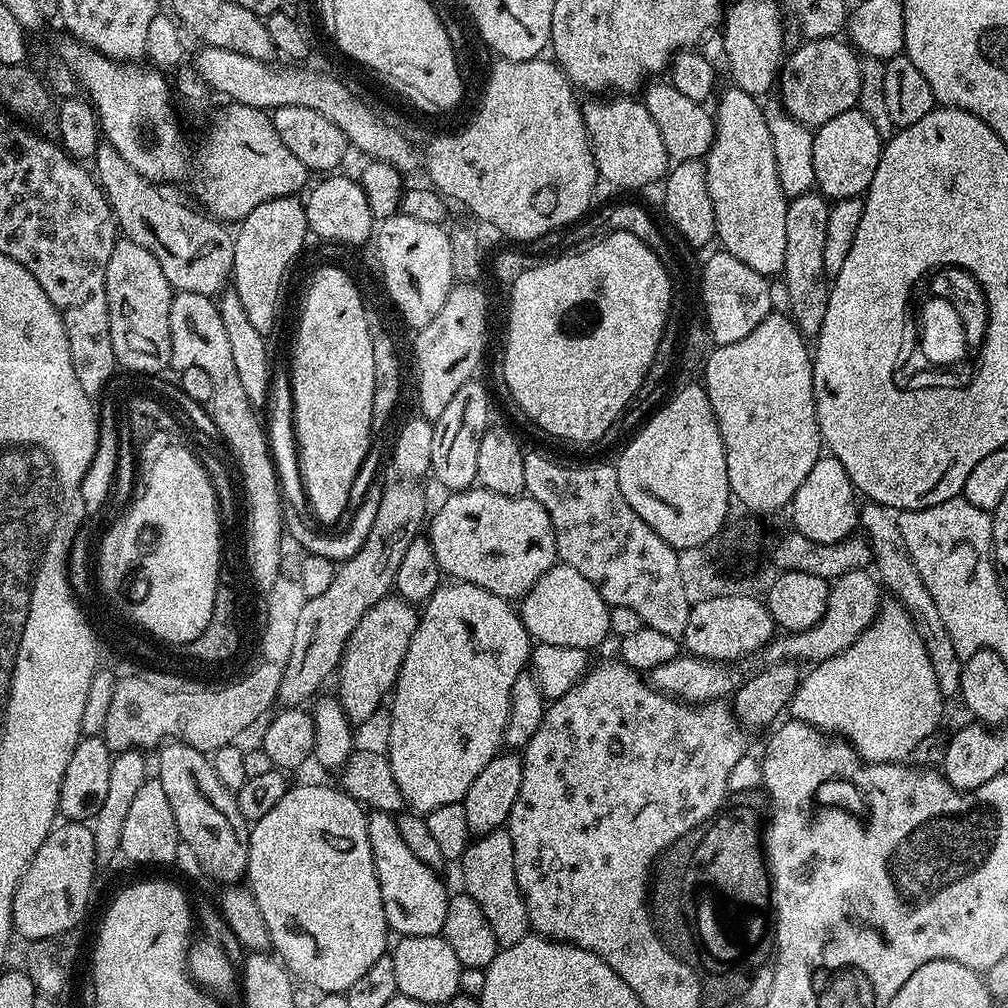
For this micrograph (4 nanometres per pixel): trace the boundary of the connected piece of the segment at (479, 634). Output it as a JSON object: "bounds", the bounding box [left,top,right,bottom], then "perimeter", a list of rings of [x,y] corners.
{"bounds":[386,582,534,814],"perimeter":[[[448,582],[423,605],[396,687],[390,693],[392,721],[388,724],[386,747],[394,782],[398,782],[398,790],[402,790],[404,803],[411,811],[427,814],[438,810],[438,806],[461,803],[466,790],[470,790],[470,782],[501,751],[512,687],[529,667],[533,647],[534,641],[519,611],[485,588]]]}

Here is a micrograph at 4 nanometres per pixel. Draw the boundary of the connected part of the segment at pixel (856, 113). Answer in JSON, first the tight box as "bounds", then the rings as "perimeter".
{"bounds":[812,106,882,202],"perimeter":[[[857,106],[838,114],[838,118],[830,118],[815,129],[812,141],[816,188],[832,202],[863,197],[874,178],[874,170],[878,170],[882,151],[881,134],[864,111]]]}

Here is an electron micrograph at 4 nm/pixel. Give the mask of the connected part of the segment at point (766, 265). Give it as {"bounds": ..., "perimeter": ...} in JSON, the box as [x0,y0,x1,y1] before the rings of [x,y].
{"bounds":[706,86,789,278],"perimeter":[[[728,86],[724,93],[719,93],[715,101],[714,119],[716,136],[712,140],[712,149],[706,157],[708,169],[708,193],[714,206],[714,222],[716,223],[715,239],[720,240],[719,247],[729,252],[738,262],[746,262],[750,270],[758,270],[758,274],[769,278],[779,277],[784,271],[786,262],[786,210],[789,197],[782,190],[782,182],[778,178],[778,162],[774,158],[774,138],[770,138],[770,126],[766,126],[766,118],[761,101],[757,97],[746,94],[742,89]]]}

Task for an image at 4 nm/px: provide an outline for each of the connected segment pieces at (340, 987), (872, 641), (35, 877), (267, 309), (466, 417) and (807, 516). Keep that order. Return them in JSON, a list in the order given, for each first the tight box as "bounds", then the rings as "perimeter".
[{"bounds":[246,784,390,994],"perimeter":[[[300,784],[289,787],[287,794],[270,810],[270,814],[264,815],[260,820],[251,825],[248,834],[248,870],[246,873],[247,887],[251,888],[254,898],[258,902],[258,910],[262,910],[262,918],[266,921],[266,930],[272,939],[272,948],[285,968],[297,981],[305,980],[312,988],[317,988],[320,994],[344,994],[378,958],[382,958],[390,948],[388,936],[390,929],[386,910],[382,906],[382,890],[376,877],[376,863],[370,850],[370,838],[368,837],[368,816],[359,802],[339,787],[327,788],[324,784]]]},{"bounds":[790,602,945,764],"perimeter":[[[899,602],[881,603],[879,612],[876,613],[875,620],[869,628],[864,629],[862,633],[849,648],[842,650],[836,656],[830,657],[828,660],[821,660],[815,666],[803,673],[798,690],[794,694],[790,705],[791,719],[801,720],[807,724],[811,724],[813,728],[824,734],[839,734],[843,739],[852,745],[852,749],[858,755],[868,761],[870,764],[894,764],[904,762],[911,757],[914,746],[918,744],[922,738],[935,733],[940,727],[940,715],[944,712],[945,697],[940,695],[940,687],[938,686],[938,678],[934,674],[934,666],[930,666],[930,658],[926,654],[926,646],[920,637],[920,631],[916,629],[916,623],[912,621],[912,615],[904,609],[904,605]]]},{"bounds":[12,822,98,941],"perimeter":[[[60,822],[53,827],[44,845],[34,854],[30,866],[22,874],[12,899],[12,926],[17,937],[25,936],[25,941],[48,939],[72,929],[79,929],[80,919],[88,908],[92,896],[92,879],[96,876],[98,864],[95,856],[94,834],[84,822]]]},{"bounds":[230,196,309,334],"perimeter":[[[283,196],[274,198],[270,202],[262,202],[246,218],[239,221],[235,229],[234,239],[234,266],[230,277],[238,298],[242,298],[242,306],[246,310],[246,318],[254,325],[254,330],[268,334],[276,324],[276,311],[280,308],[280,287],[284,284],[284,275],[292,264],[292,259],[304,248],[304,239],[309,239],[308,223],[306,222],[306,210],[303,203],[296,196]]]},{"bounds":[431,379,490,493],"perimeter":[[[479,379],[466,381],[462,390],[450,398],[446,410],[434,421],[434,454],[431,475],[449,493],[462,492],[477,483],[478,450],[482,447],[482,434],[490,426],[488,420],[488,392],[479,384]]]},{"bounds":[790,454,858,542],"perimeter":[[[831,454],[821,455],[814,470],[806,474],[806,482],[798,486],[790,505],[791,527],[814,542],[838,542],[853,535],[858,528],[858,499],[853,477],[846,474],[842,462]]]}]

